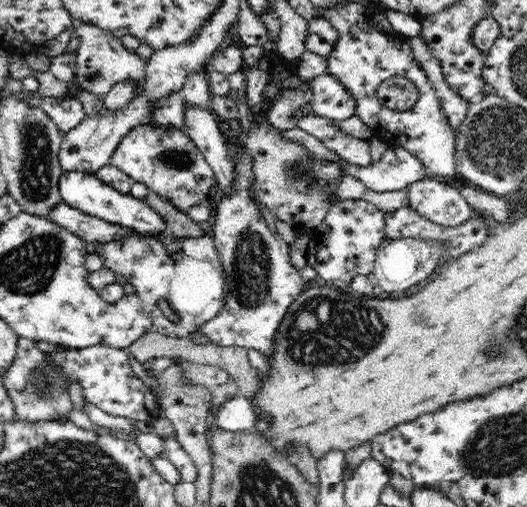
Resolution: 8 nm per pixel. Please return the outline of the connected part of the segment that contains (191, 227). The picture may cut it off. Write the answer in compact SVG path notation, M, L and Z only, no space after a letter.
M149 192L147 199L144 200L150 207L156 208L168 222L169 229L174 236L184 238L201 238L209 235L209 232L204 231L200 223L194 221L190 216L176 211L176 208L168 205L160 196Z

